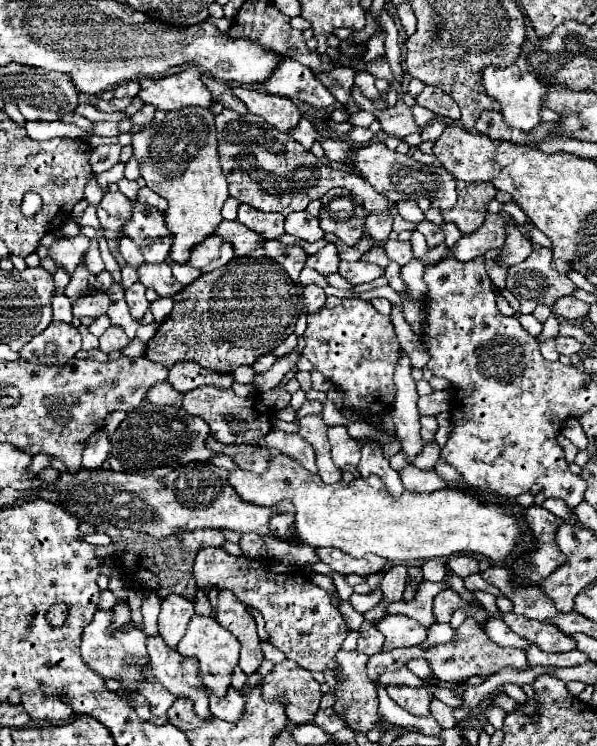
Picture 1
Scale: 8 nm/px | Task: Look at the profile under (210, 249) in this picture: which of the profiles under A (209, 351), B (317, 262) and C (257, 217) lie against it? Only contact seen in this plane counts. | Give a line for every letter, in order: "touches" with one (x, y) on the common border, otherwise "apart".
A: touches (219, 267)
B: apart
C: apart

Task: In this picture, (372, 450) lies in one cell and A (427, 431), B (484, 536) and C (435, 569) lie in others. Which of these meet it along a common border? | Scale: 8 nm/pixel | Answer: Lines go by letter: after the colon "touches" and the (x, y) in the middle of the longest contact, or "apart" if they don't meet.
A: apart
B: touches (384, 485)
C: apart

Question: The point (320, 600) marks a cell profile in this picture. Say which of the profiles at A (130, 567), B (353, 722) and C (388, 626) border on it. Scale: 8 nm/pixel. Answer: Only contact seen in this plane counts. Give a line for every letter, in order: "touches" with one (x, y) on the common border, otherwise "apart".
A: touches (195, 559)
B: touches (337, 661)
C: apart

